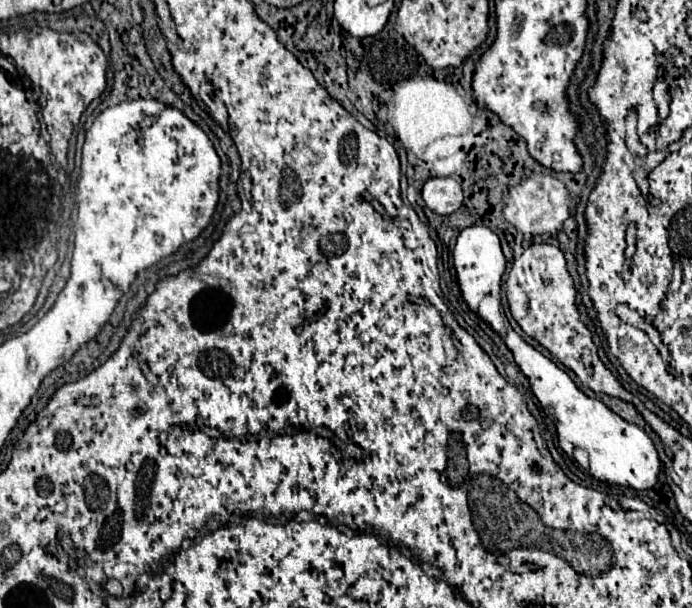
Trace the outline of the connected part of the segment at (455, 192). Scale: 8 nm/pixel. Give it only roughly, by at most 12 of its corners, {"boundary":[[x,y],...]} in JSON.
{"boundary":[[430,178],[421,194],[437,214],[453,214],[463,202],[453,178]]}

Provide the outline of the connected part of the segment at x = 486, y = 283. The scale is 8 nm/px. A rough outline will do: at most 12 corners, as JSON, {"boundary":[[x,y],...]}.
{"boundary":[[485,226],[465,228],[453,250],[471,310],[499,296],[505,256]]}

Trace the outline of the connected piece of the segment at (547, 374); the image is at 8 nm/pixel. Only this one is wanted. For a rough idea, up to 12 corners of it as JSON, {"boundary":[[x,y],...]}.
{"boundary":[[510,326],[504,341],[559,446],[597,480],[649,490],[659,456],[639,426],[583,394]]}

